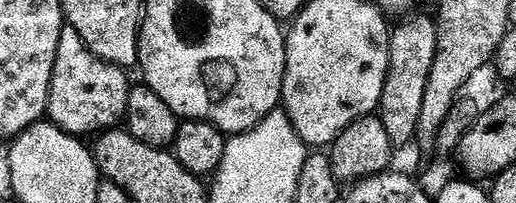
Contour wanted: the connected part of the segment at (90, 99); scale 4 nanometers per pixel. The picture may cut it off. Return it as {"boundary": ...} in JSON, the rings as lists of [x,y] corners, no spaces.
{"boundary":[[[77,33],[62,37],[57,73],[53,75],[53,93],[49,99],[52,121],[74,136],[97,136],[120,127],[121,117],[131,110],[129,78],[125,74],[128,73],[122,67],[98,58]]]}

